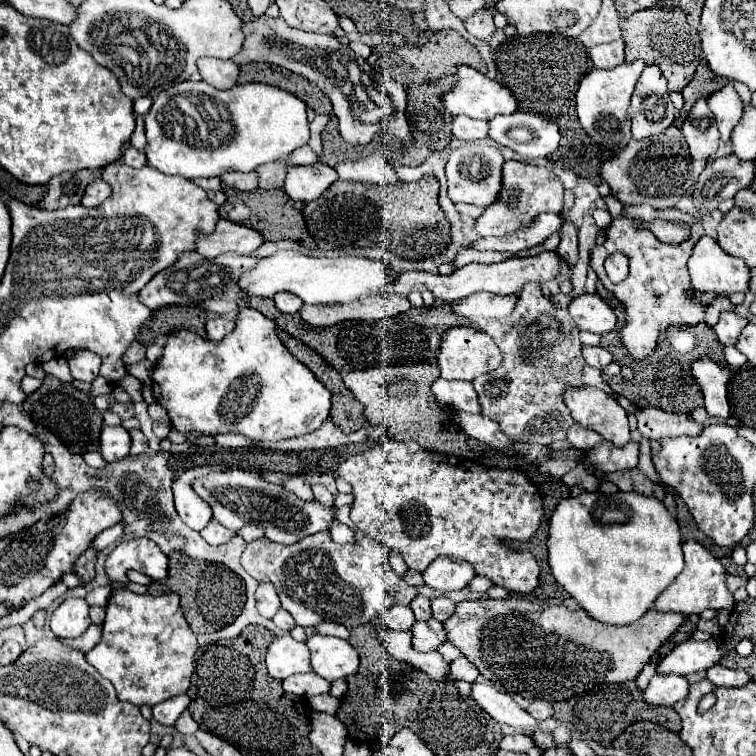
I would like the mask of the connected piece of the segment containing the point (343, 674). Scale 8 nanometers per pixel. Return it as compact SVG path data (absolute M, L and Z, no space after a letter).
M314 634L306 640L306 644L312 654L312 670L330 684L336 680L348 680L348 676L358 674L360 656L348 640Z

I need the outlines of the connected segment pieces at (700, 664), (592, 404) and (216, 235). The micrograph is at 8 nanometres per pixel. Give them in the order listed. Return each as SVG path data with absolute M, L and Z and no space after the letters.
M686 640L678 644L656 668L656 674L692 674L718 664L722 648L718 640Z
M566 386L562 402L568 406L576 424L602 434L604 440L618 448L630 442L628 414L606 392L594 386Z
M218 220L214 232L196 234L196 252L206 258L216 258L224 252L250 254L264 242L262 236L246 226L238 226L228 220Z

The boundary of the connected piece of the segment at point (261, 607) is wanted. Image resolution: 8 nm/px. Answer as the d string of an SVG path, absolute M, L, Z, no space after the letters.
M260 582L256 588L256 608L264 618L272 618L280 608L278 594L270 582Z

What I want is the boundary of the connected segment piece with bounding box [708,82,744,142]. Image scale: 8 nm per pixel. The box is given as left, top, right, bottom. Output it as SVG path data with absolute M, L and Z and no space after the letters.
M728 82L722 90L714 92L708 98L708 106L714 114L714 120L718 124L720 130L720 140L728 142L730 134L734 130L734 126L740 122L740 118L744 116L744 104L738 96L738 92L734 90L734 86Z

